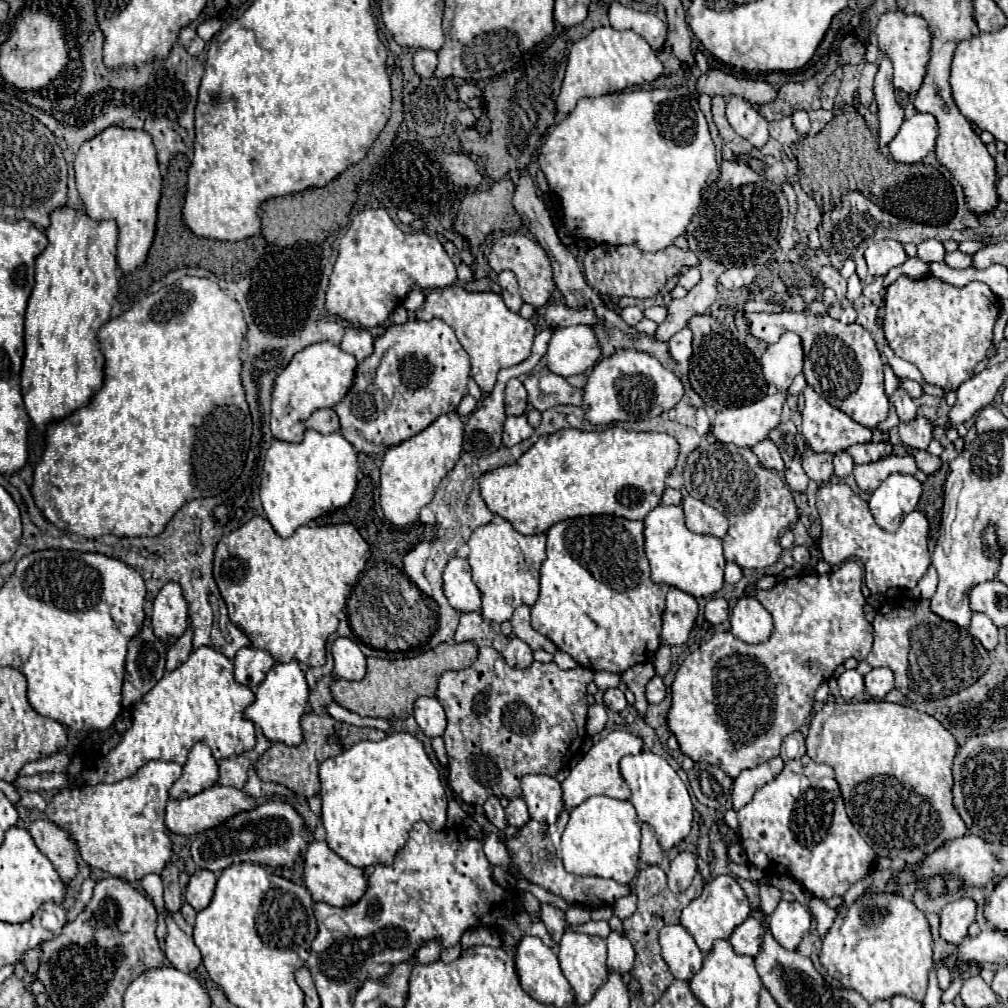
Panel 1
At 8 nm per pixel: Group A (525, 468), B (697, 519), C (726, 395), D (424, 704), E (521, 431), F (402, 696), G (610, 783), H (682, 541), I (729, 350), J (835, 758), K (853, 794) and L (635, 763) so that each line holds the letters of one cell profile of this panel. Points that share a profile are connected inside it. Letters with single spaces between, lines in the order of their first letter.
A
B
C I
D
E
F
G
H
J K
L

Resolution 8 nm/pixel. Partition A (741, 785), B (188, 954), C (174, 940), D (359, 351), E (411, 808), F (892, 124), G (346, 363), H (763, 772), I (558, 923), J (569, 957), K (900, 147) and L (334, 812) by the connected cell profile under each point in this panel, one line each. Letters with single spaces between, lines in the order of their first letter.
A H
B C
D
E L
F
G
I
J
K

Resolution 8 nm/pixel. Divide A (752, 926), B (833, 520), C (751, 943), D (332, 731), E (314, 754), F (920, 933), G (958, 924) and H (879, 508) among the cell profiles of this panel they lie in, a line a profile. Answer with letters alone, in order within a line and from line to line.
A C
B
D E
F
G
H

